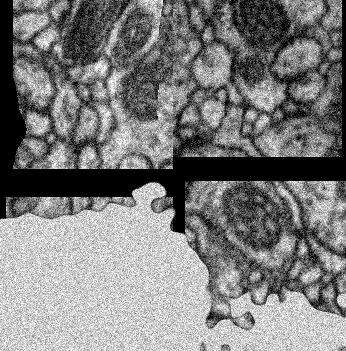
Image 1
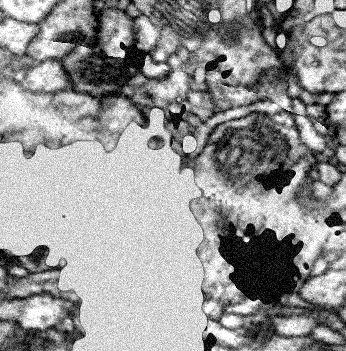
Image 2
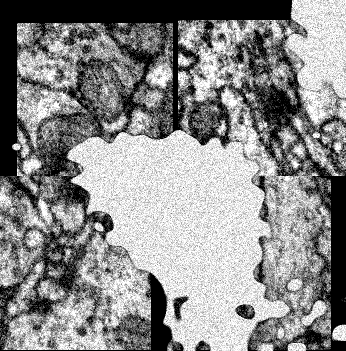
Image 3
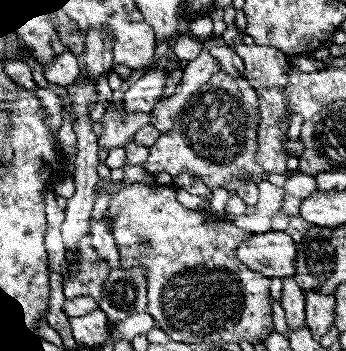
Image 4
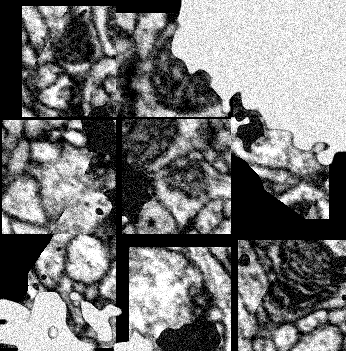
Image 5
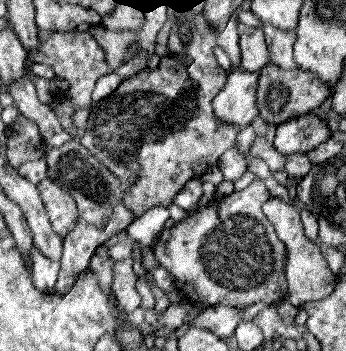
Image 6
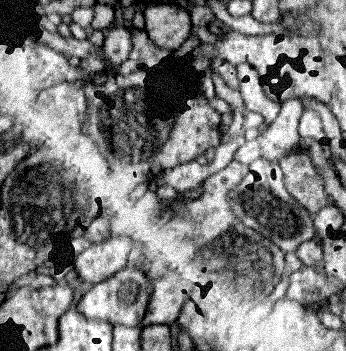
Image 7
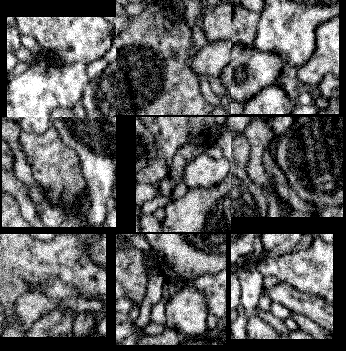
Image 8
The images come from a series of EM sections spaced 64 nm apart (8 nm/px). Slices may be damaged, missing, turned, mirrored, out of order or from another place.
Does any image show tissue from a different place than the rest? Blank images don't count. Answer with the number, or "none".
3

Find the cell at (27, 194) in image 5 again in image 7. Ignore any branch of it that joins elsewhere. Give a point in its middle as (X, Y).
(280, 137)

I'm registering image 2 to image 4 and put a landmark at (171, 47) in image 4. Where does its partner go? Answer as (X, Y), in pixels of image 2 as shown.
(333, 186)

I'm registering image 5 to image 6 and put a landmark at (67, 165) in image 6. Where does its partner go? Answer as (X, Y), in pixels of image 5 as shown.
(77, 50)

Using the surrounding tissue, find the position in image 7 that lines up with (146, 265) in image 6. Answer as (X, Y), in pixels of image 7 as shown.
(228, 104)

